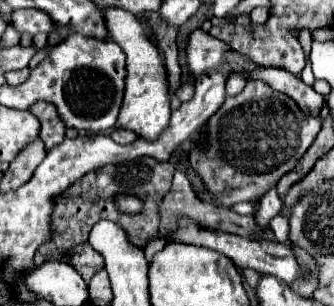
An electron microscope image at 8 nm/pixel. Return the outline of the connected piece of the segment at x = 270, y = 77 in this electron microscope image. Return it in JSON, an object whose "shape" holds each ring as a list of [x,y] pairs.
{"shape":[[[260,68],[258,72],[252,74],[252,80],[264,80],[268,82],[274,90],[294,98],[300,106],[300,78],[286,72],[286,70],[278,70],[278,68]]]}

